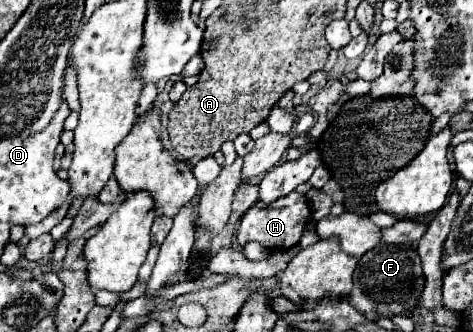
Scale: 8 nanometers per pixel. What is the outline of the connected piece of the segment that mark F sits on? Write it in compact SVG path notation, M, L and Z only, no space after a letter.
M378 244L358 260L350 304L364 314L376 314L376 316L406 314L406 310L418 306L422 290L424 290L424 272L420 268L420 256L416 254L414 244L410 246Z

